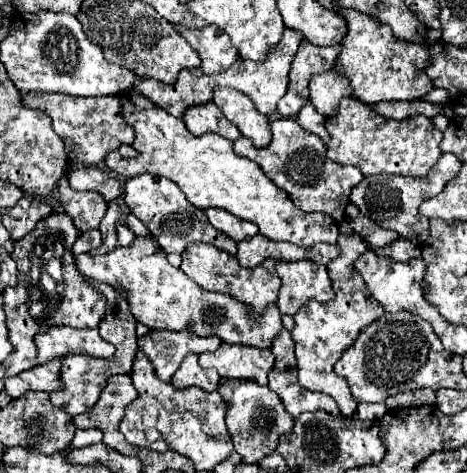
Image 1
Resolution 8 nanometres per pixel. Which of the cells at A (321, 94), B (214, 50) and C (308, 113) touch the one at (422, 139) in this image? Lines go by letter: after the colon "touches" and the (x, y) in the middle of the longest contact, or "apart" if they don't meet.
A: touches (338, 105)
B: apart
C: touches (327, 130)

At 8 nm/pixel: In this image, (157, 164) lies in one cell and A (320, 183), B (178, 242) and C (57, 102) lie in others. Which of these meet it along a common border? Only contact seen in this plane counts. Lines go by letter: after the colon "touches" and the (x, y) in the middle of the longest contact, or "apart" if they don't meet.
A: touches (281, 187)
B: touches (171, 181)
C: touches (126, 121)

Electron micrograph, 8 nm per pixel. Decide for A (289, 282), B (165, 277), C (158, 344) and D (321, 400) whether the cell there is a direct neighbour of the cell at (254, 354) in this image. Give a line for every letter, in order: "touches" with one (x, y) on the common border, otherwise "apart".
A: apart
B: touches (247, 345)
C: touches (210, 351)
D: touches (272, 367)

